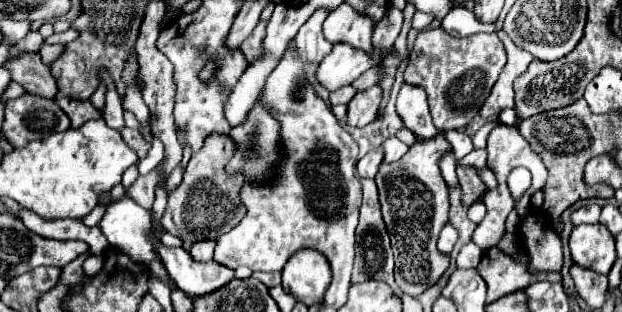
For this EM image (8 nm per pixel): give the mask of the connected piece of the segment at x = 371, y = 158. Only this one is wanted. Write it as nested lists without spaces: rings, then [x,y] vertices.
[[[375,148],[371,152],[367,152],[359,162],[357,162],[357,172],[363,178],[375,178],[379,164],[383,162],[383,150]]]

